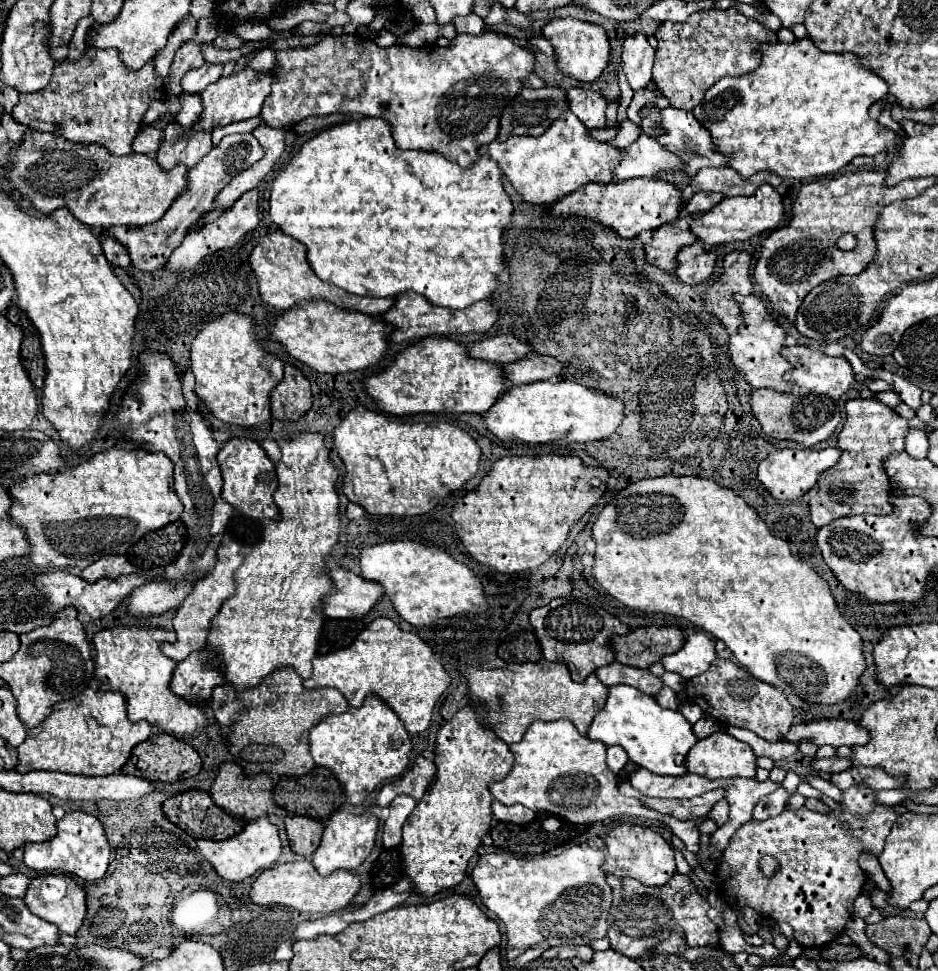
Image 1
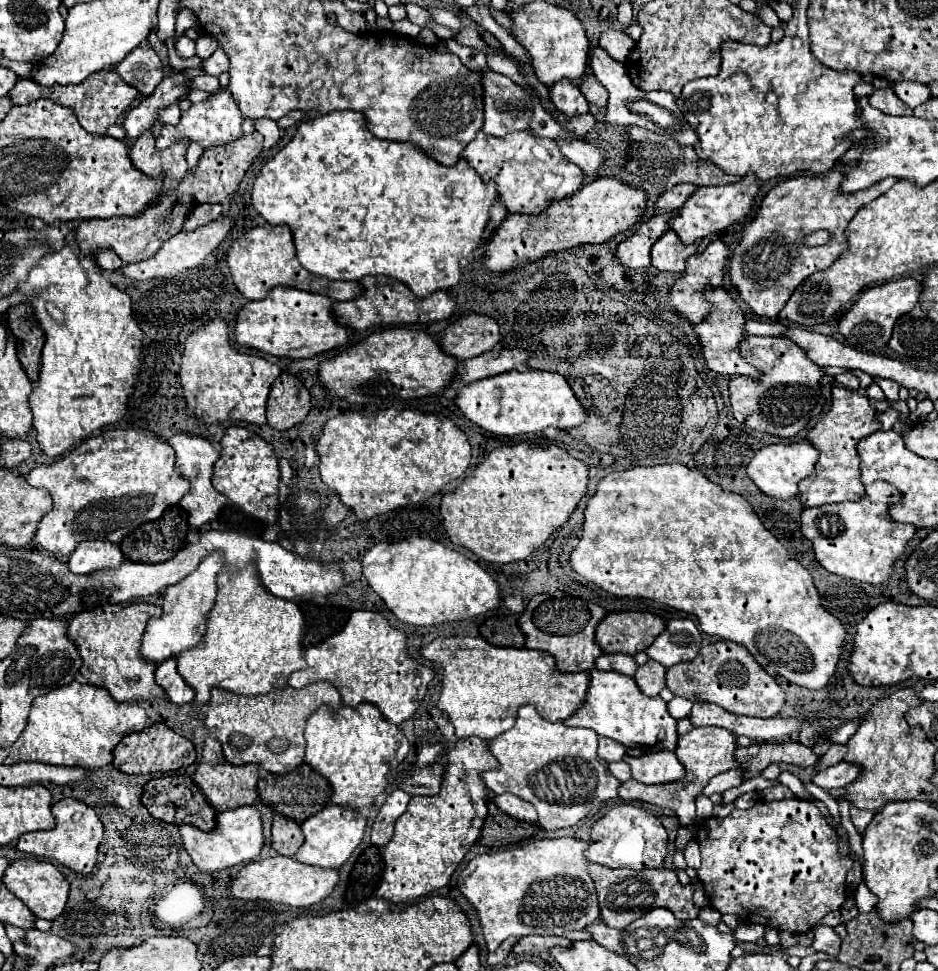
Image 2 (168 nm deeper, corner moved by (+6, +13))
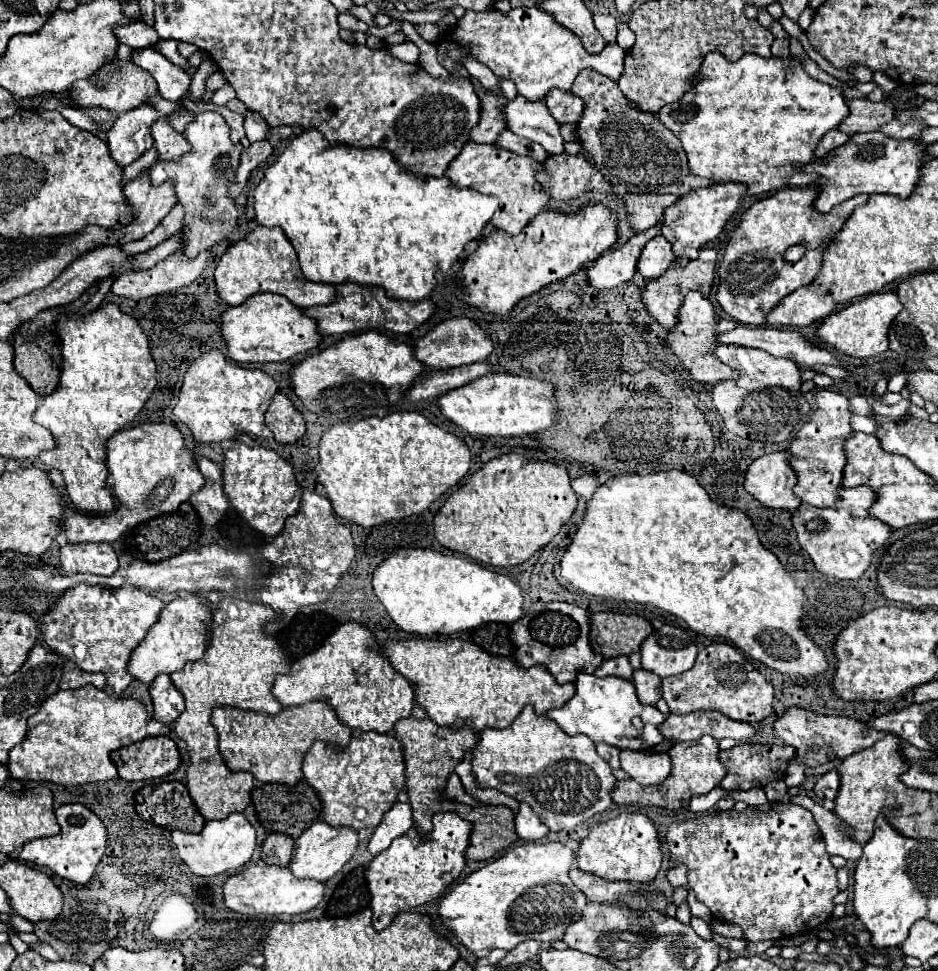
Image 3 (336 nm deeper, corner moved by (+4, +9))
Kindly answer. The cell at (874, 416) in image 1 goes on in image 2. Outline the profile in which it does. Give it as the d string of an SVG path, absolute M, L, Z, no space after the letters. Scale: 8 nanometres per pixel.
M835 386L831 410L807 434L807 440L819 450L819 460L813 474L799 482L799 500L803 506L823 506L859 500L863 496L863 484L859 478L859 454L855 444L875 430L879 430L879 422L877 412L869 404L869 398L857 390Z

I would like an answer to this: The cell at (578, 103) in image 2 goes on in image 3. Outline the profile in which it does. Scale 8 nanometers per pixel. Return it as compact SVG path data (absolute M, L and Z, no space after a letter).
M551 90L545 96L545 104L551 112L551 116L559 122L577 122L583 112L583 102L577 98L573 92L563 92L563 90Z

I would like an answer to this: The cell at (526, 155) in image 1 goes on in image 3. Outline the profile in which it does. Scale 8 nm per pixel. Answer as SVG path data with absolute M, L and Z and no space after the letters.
M467 142L461 154L449 164L445 176L457 186L465 186L481 194L497 196L499 208L493 214L491 222L495 224L495 228L501 228L507 234L519 234L549 204L549 194L535 180L535 174L543 170L545 170L545 162L535 160L531 156L519 156L497 144Z

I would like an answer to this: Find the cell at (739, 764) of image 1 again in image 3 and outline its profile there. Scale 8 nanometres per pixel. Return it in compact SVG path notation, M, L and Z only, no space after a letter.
M701 736L699 740L693 740L693 742L679 742L669 750L673 772L665 782L661 782L659 786L641 786L635 780L621 780L613 788L613 802L615 804L645 804L645 806L659 806L659 808L669 808L669 810L687 808L693 796L707 794L723 780L725 770L717 766L719 752L721 752L719 740L715 740L713 736Z

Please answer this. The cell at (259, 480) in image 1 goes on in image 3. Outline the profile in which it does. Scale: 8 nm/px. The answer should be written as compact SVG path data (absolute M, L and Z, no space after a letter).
M247 434L237 436L225 452L223 492L245 520L267 536L277 536L283 530L285 518L299 510L301 500L301 488L295 482L293 468L277 452L259 446Z

